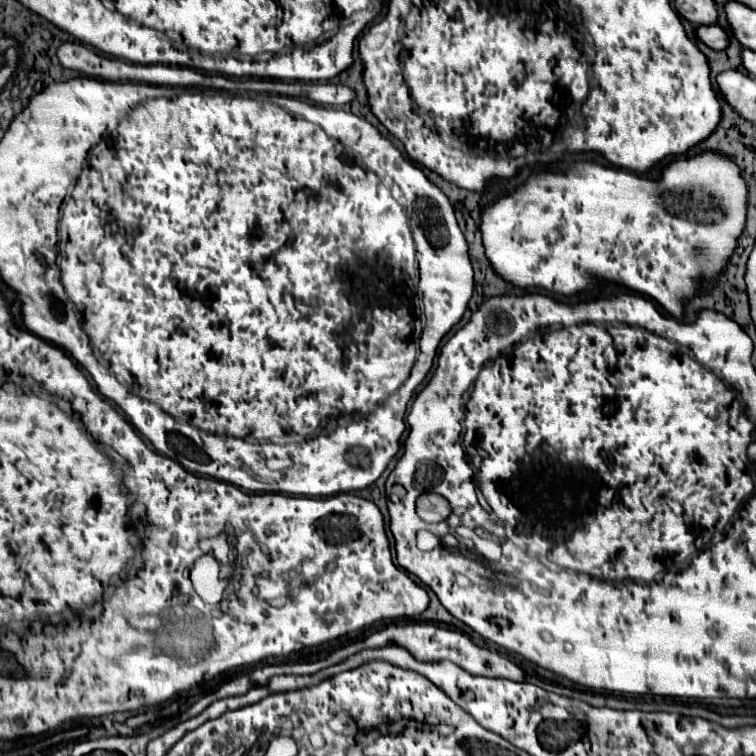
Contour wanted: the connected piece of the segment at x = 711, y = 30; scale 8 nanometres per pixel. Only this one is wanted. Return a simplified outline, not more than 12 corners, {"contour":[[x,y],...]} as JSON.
{"contour":[[701,25],[697,37],[717,51],[729,47],[729,37],[719,25]]}

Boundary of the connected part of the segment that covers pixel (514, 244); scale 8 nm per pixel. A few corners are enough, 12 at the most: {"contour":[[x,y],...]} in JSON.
{"contour":[[579,161],[483,209],[493,269],[597,279],[675,317],[735,251],[747,185]]}

